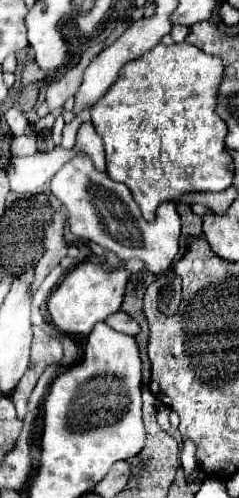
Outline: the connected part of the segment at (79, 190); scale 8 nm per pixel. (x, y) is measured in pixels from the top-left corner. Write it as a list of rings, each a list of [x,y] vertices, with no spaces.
[[[85,155],[73,157],[55,173],[55,177],[51,179],[51,193],[65,205],[69,213],[69,231],[75,237],[95,241],[115,251],[121,261],[137,257],[145,261],[151,273],[159,275],[171,269],[179,249],[181,233],[181,219],[175,203],[161,203],[157,207],[157,219],[153,223],[147,223],[141,217],[129,189],[123,183],[111,181],[107,173],[97,171],[91,159]]]

